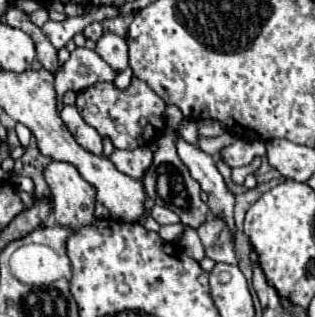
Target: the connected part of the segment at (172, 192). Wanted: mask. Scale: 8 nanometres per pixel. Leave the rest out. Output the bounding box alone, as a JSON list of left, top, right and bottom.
[142,135,210,229]

